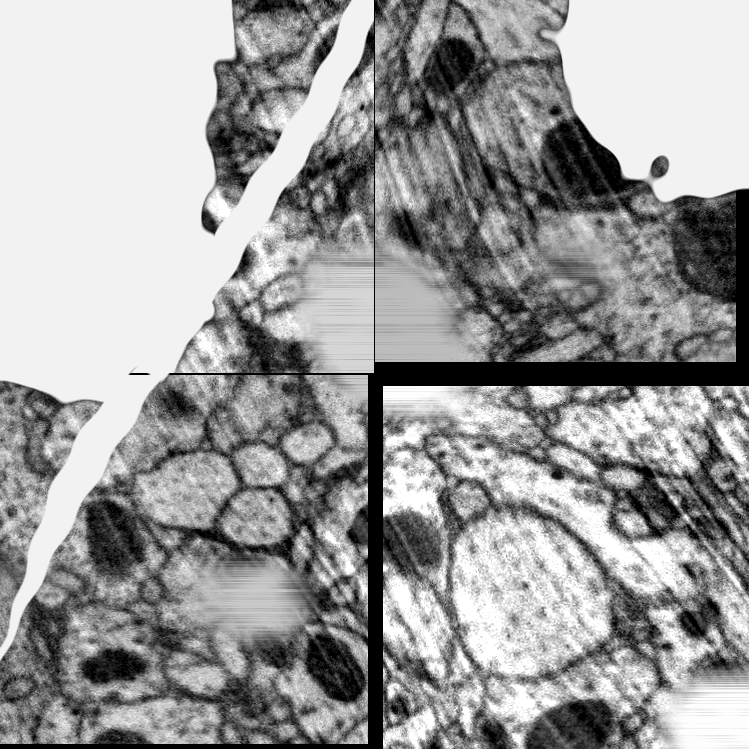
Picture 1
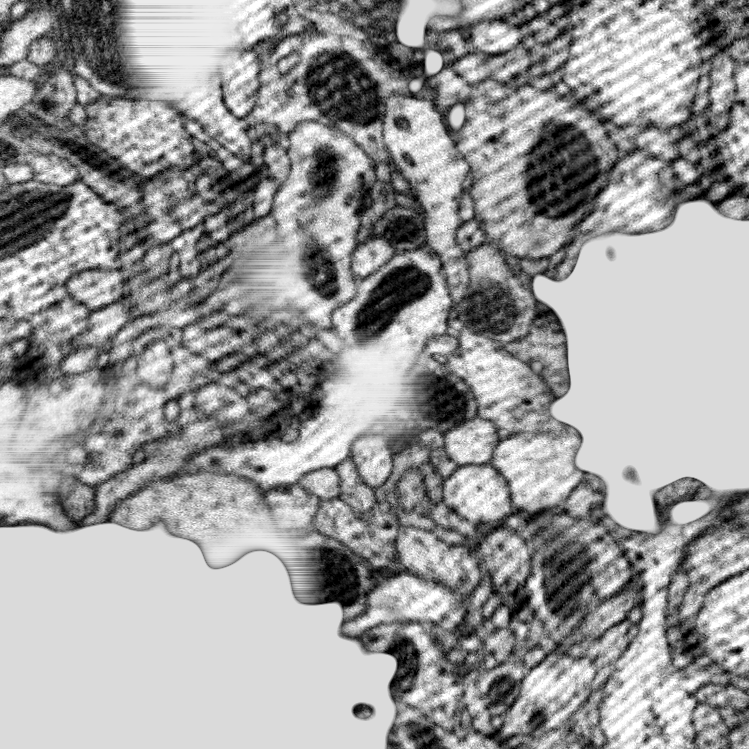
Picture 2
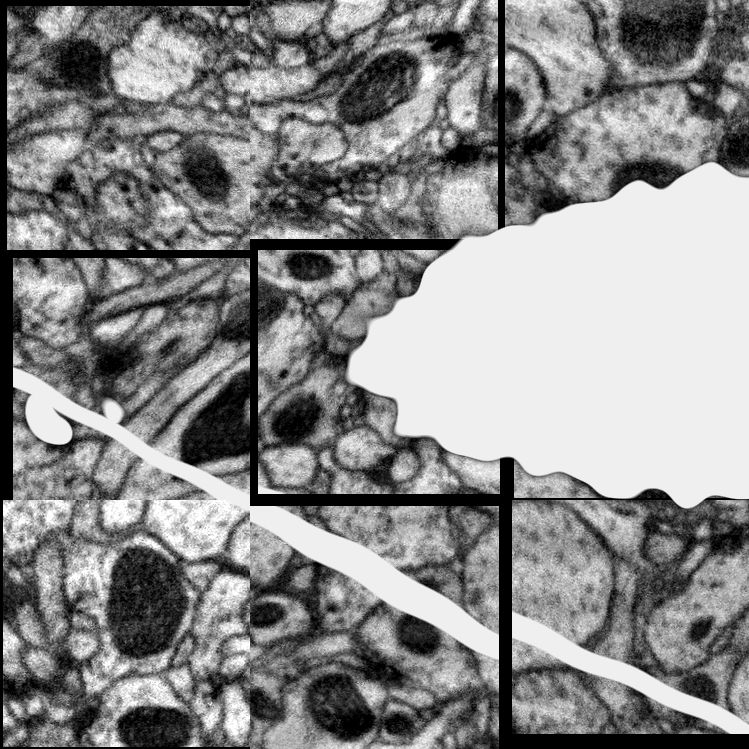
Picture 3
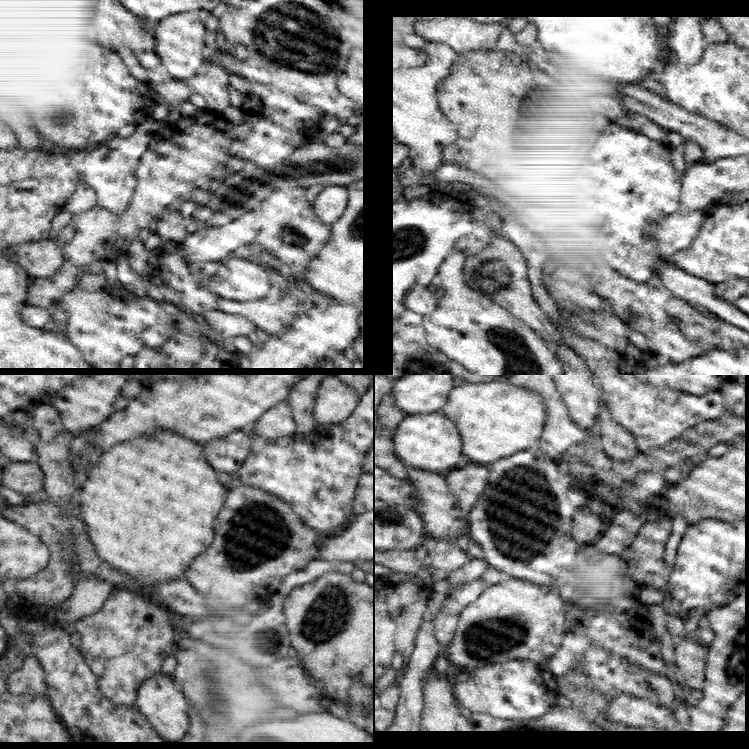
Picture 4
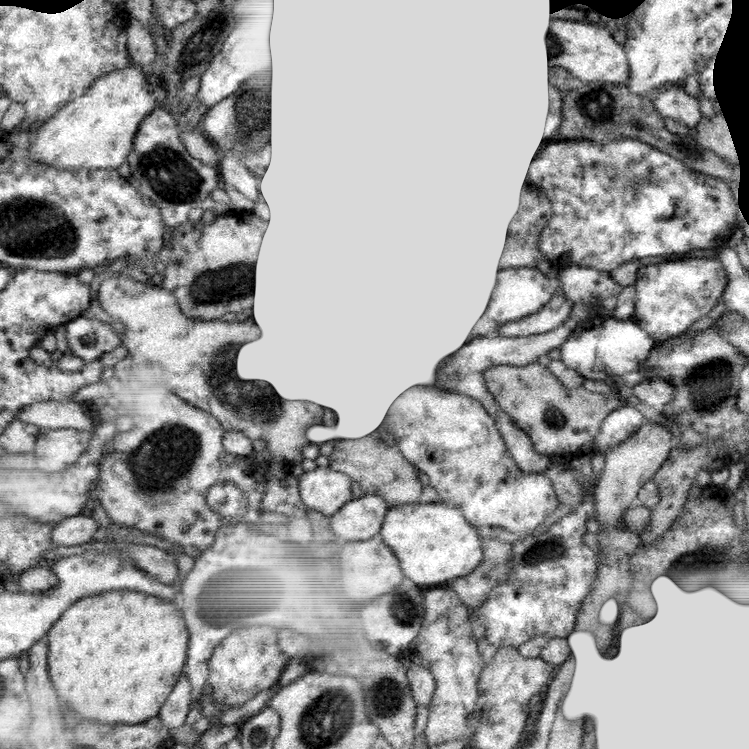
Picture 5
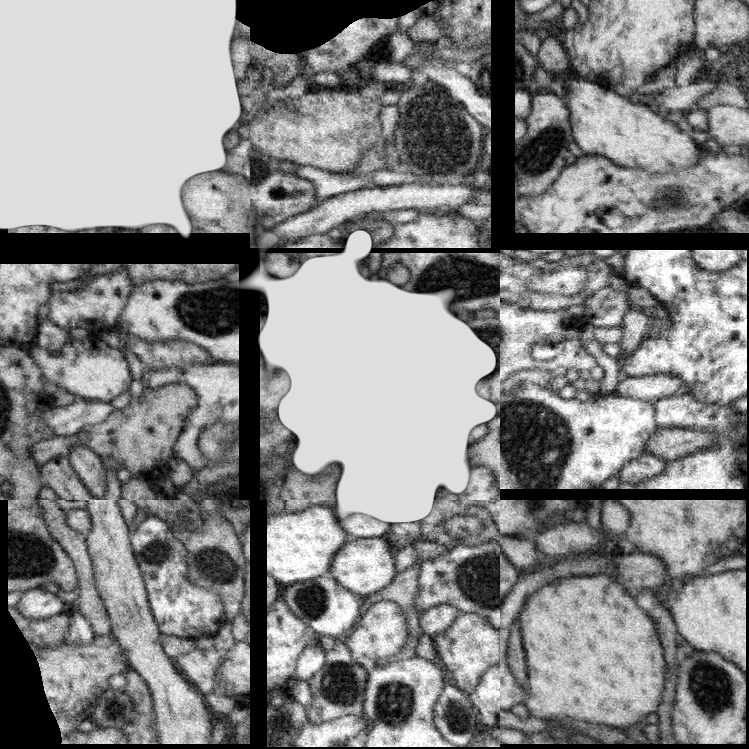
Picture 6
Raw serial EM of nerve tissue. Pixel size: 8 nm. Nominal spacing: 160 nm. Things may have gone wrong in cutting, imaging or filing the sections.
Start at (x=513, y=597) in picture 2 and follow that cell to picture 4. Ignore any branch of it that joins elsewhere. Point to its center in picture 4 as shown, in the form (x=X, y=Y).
(x=468, y=484)

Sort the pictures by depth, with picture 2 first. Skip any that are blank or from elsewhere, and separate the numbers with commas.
2, 4, 3, 1, 5, 6

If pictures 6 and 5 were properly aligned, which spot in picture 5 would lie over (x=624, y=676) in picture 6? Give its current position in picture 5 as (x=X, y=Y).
(x=77, y=686)

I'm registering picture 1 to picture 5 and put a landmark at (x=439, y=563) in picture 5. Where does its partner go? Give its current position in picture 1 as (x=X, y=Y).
(x=196, y=514)

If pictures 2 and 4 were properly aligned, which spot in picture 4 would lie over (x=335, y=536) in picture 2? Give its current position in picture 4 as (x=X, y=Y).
(x=278, y=483)

